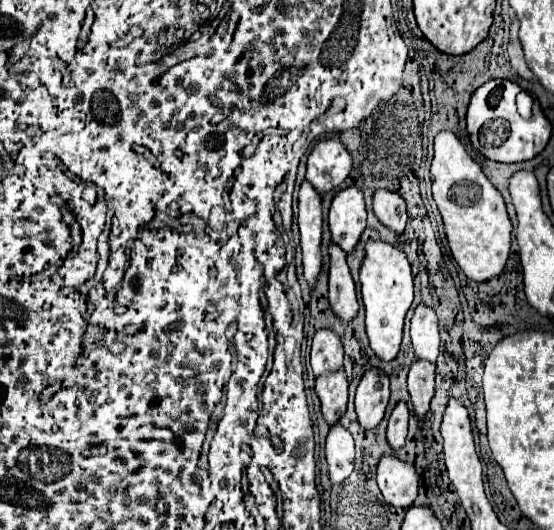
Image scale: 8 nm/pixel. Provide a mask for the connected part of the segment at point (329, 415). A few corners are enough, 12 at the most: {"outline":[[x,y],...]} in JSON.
{"outline":[[344,371],[316,379],[320,411],[328,425],[348,405]]}

